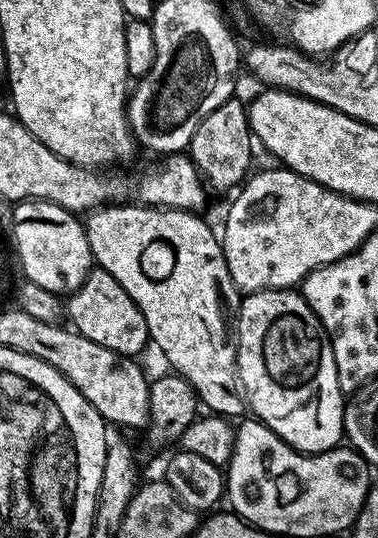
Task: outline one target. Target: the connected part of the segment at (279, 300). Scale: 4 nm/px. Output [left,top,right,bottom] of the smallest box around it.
[235,288,347,454]

